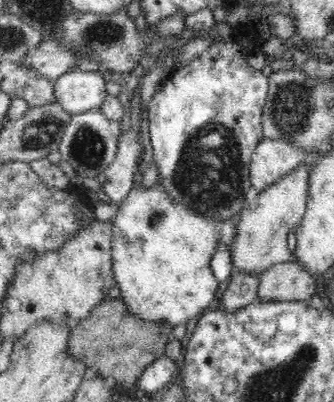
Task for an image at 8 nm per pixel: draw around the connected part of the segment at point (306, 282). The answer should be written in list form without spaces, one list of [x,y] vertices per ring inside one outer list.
[[[295,261],[275,264],[260,276],[257,298],[264,301],[308,301],[316,292],[317,281]]]

